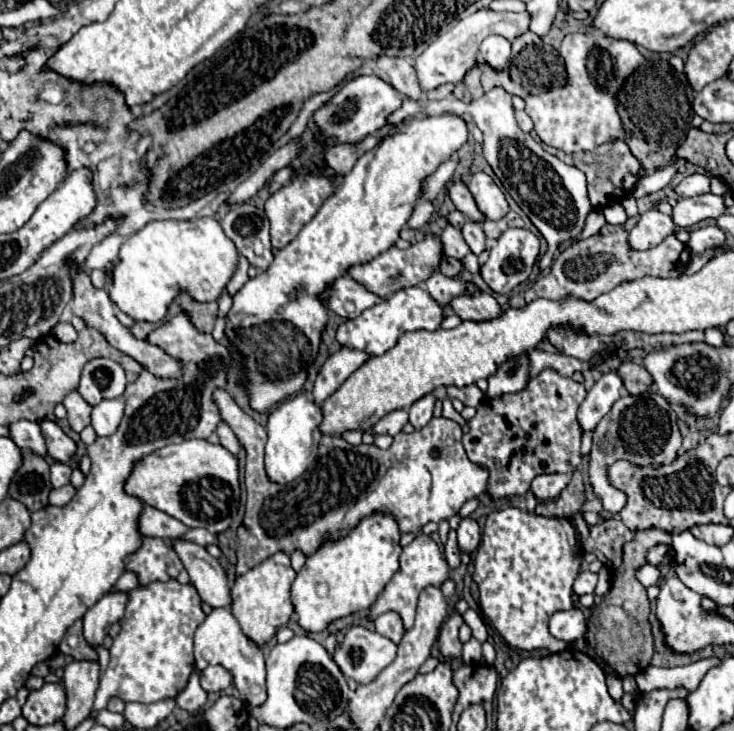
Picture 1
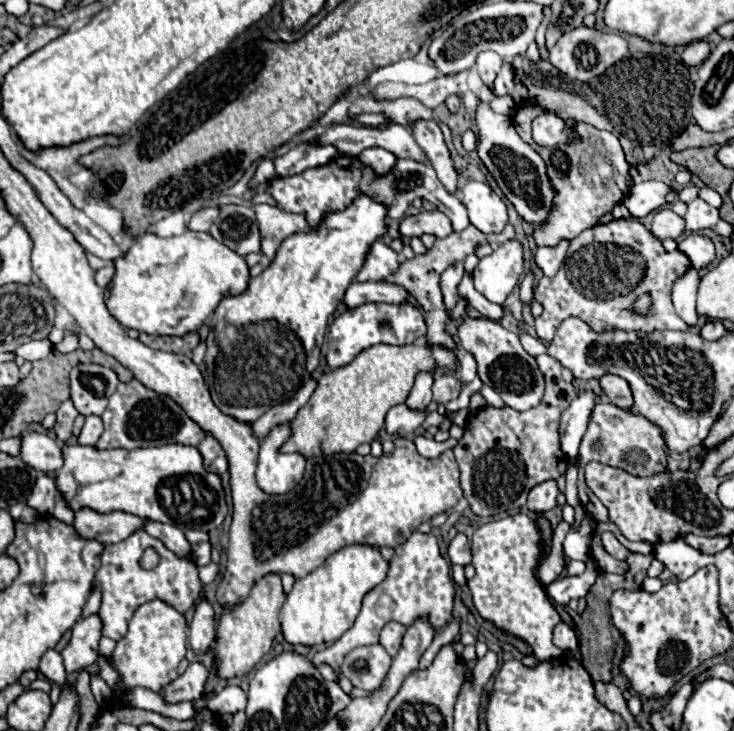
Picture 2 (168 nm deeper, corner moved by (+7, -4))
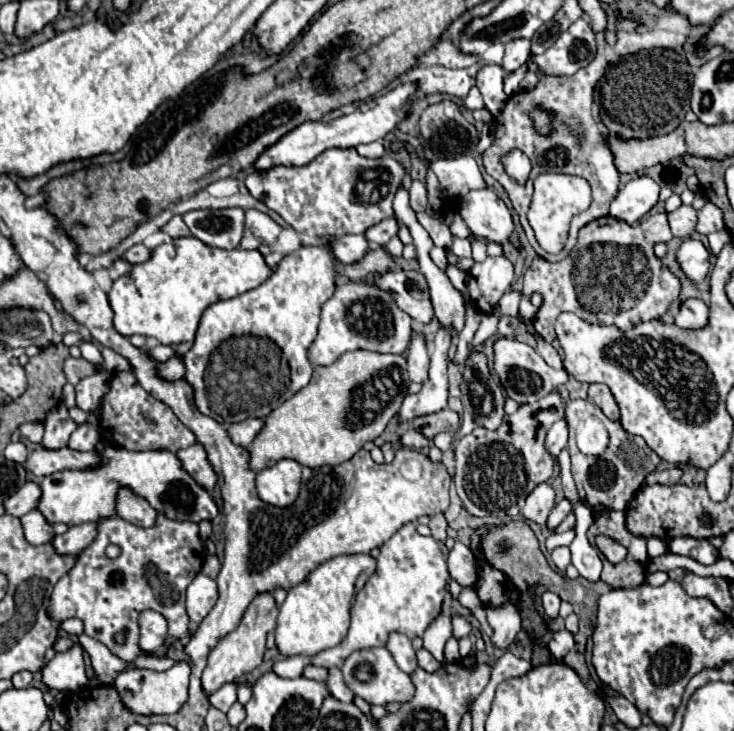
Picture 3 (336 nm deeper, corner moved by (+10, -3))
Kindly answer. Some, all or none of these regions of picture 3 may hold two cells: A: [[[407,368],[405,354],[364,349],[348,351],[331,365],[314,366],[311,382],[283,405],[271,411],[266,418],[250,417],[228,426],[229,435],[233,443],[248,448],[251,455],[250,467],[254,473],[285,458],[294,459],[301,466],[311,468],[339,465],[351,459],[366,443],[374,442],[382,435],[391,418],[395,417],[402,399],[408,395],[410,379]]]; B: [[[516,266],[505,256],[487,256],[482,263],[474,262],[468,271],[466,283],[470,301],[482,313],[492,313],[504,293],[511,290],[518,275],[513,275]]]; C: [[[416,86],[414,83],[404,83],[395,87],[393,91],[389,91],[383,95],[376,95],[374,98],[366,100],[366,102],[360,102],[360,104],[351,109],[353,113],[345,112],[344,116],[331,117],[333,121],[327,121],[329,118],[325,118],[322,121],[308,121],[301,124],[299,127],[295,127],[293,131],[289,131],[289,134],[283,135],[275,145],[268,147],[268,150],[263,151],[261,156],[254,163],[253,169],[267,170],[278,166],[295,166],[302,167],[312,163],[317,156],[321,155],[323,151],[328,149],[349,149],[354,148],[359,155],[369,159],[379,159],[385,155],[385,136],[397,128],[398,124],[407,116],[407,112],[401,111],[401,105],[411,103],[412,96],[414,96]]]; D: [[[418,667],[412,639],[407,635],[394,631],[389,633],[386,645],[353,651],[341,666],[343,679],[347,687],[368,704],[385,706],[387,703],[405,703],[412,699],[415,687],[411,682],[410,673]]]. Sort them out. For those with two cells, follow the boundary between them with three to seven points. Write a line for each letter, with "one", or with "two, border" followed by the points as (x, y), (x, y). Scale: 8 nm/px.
A: two, border (265, 418), (263, 428), (248, 448)
B: one
C: two, border (384, 143), (373, 140), (361, 143), (354, 148)
D: two, border (384, 646), (394, 662), (409, 674)

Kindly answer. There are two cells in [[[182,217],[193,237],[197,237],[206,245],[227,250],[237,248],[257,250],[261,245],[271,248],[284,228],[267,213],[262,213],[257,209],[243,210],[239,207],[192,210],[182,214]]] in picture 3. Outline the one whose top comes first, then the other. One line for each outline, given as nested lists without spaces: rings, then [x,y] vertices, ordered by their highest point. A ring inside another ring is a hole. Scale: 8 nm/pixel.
[[[239,207],[198,209],[182,214],[193,237],[212,247],[240,248],[245,232],[245,210]]]
[[[257,209],[245,210],[245,232],[240,248],[257,250],[261,245],[270,247],[275,244],[284,227]]]

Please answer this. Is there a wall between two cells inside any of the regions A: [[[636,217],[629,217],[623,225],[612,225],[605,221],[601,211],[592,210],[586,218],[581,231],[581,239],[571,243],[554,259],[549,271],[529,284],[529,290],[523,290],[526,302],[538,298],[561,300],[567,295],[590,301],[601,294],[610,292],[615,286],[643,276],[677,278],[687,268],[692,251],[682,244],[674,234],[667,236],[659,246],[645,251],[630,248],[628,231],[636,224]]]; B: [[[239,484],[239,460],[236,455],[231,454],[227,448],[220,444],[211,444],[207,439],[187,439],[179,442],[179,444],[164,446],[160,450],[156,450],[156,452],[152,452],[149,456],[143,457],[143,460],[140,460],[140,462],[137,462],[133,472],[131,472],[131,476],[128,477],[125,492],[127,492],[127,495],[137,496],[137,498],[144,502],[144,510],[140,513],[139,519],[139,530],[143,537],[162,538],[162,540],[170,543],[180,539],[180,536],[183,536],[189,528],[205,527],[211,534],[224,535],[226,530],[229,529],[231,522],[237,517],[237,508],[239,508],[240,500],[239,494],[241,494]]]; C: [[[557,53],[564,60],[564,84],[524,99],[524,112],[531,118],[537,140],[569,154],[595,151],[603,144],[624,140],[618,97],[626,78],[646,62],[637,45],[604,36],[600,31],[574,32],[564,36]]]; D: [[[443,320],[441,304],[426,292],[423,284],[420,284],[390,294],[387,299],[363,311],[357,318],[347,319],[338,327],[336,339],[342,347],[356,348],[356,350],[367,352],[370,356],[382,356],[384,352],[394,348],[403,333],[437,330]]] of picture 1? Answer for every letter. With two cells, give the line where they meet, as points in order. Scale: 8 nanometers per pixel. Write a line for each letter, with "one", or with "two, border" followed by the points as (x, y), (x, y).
A: two, border (607, 223), (593, 235), (581, 238)
B: two, border (144, 505), (156, 507), (180, 519), (189, 527)
C: one
D: one

